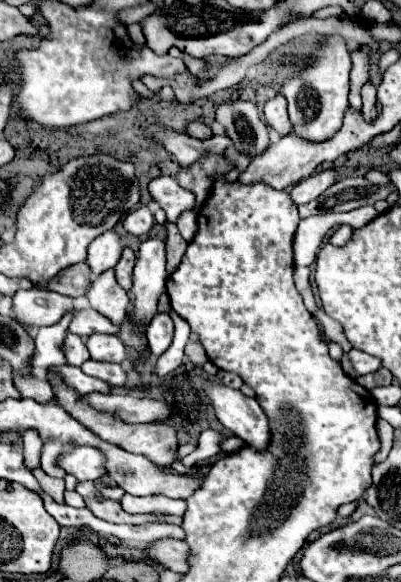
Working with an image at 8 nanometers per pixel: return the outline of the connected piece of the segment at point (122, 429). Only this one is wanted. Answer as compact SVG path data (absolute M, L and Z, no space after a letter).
M46 374L48 382L52 382L52 390L56 396L56 404L64 406L64 410L68 410L68 414L72 414L72 418L76 418L80 424L88 426L88 430L92 430L96 436L100 436L102 440L120 446L132 454L142 454L146 456L150 462L154 462L156 466L168 468L178 460L178 438L176 438L176 430L168 424L128 424L112 414L96 414L96 410L92 410L92 406L84 406L84 402L80 402L80 398L84 398L82 394L78 394L76 390L72 390L72 386L68 386L64 382L64 378L60 378L60 374Z

